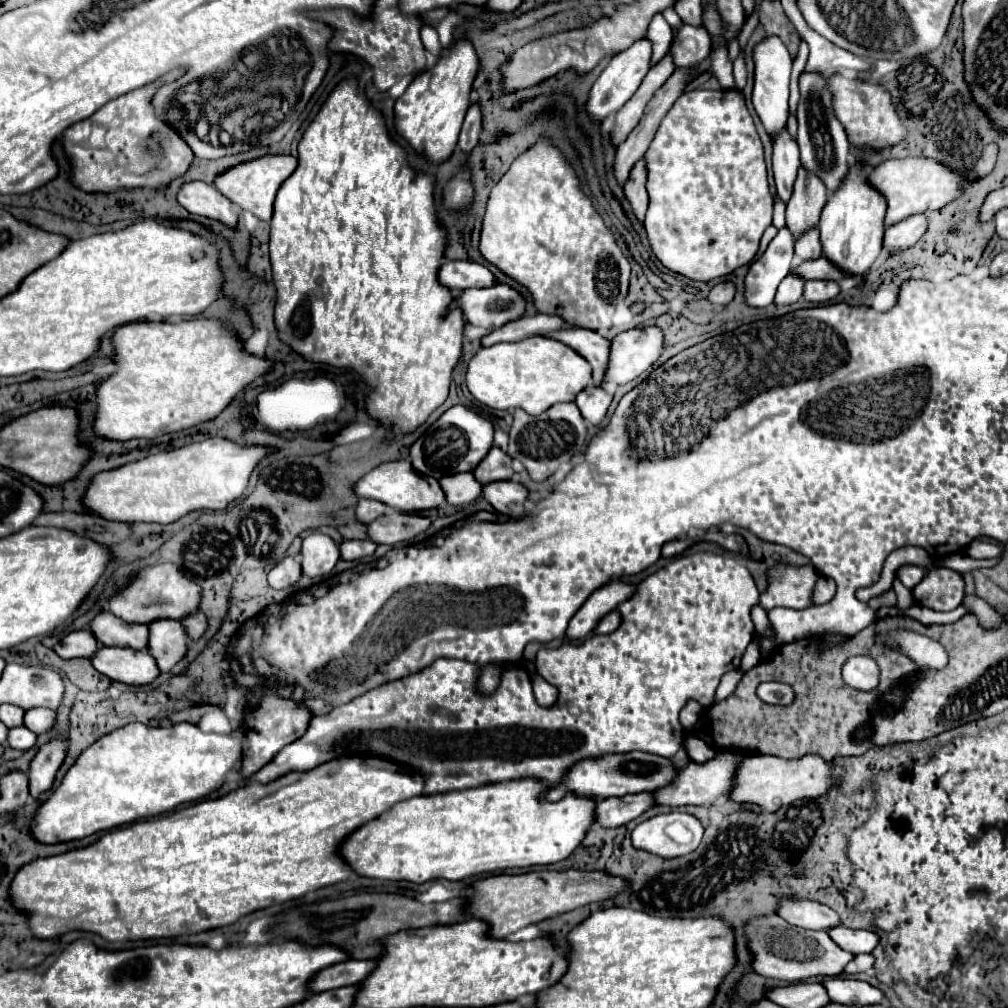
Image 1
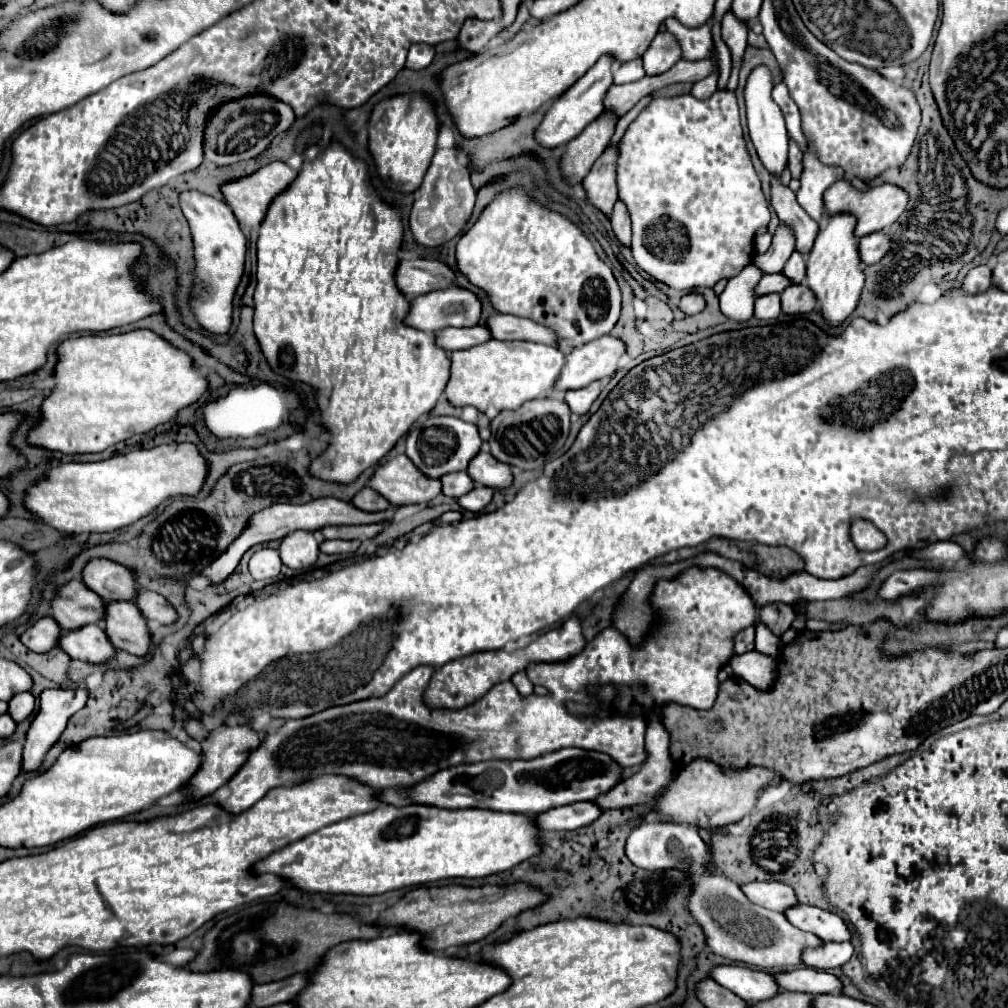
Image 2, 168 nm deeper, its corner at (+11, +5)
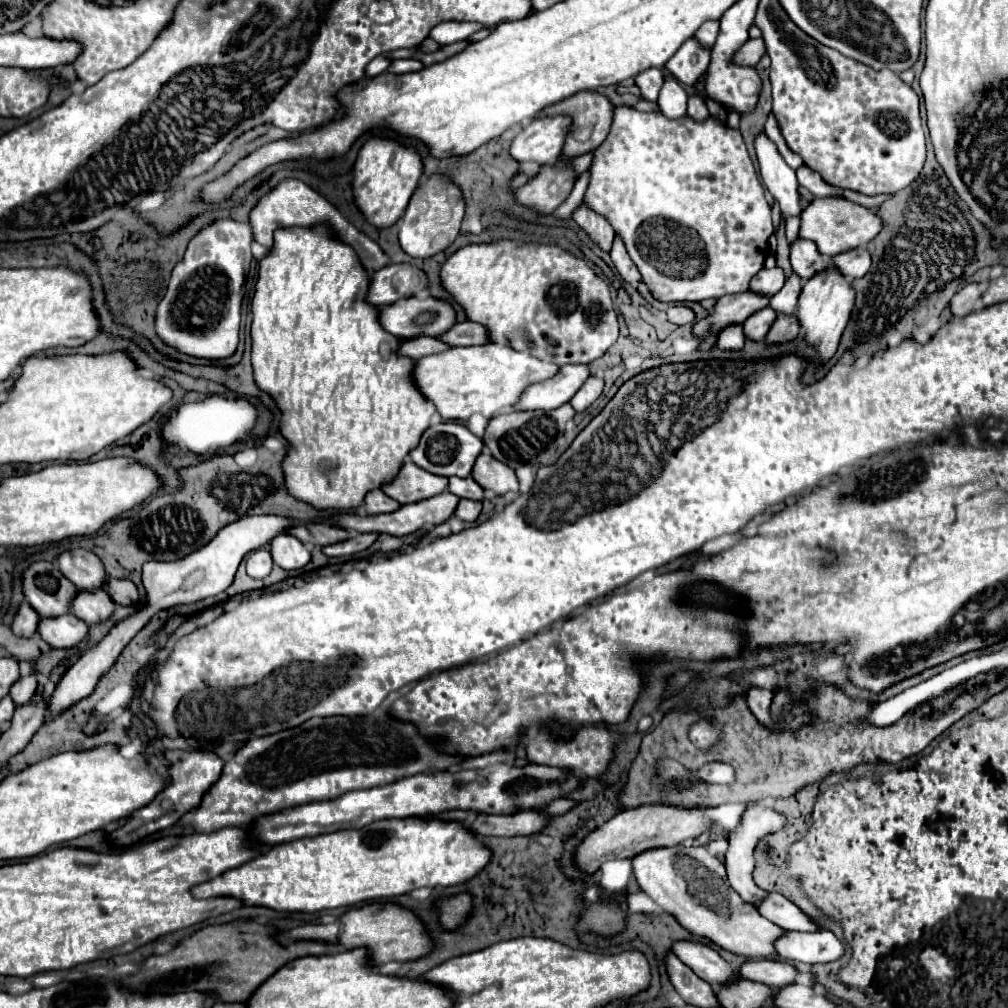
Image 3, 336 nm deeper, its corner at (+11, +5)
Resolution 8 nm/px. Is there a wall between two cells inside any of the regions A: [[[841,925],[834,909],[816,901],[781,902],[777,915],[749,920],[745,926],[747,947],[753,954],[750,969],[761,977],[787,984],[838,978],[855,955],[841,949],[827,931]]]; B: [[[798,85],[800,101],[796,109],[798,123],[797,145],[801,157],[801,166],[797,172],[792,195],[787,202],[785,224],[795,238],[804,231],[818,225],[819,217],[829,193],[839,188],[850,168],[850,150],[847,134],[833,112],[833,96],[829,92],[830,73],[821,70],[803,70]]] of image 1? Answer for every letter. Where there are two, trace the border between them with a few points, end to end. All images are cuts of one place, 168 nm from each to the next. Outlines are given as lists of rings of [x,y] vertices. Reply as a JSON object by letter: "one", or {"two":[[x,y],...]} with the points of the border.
{"A":{"two":[[777,915],[795,926],[826,931]]},"B":{"two":[[801,165],[812,171],[823,182],[828,194]]}}

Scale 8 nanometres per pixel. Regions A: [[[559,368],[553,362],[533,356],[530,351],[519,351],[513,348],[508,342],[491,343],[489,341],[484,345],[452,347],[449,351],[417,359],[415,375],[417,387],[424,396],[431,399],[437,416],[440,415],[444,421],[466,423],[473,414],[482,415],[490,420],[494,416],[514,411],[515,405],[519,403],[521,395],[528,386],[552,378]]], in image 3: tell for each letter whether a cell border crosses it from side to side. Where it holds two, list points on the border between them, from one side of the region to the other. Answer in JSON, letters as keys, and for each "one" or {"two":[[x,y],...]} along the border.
{"A":"one"}

